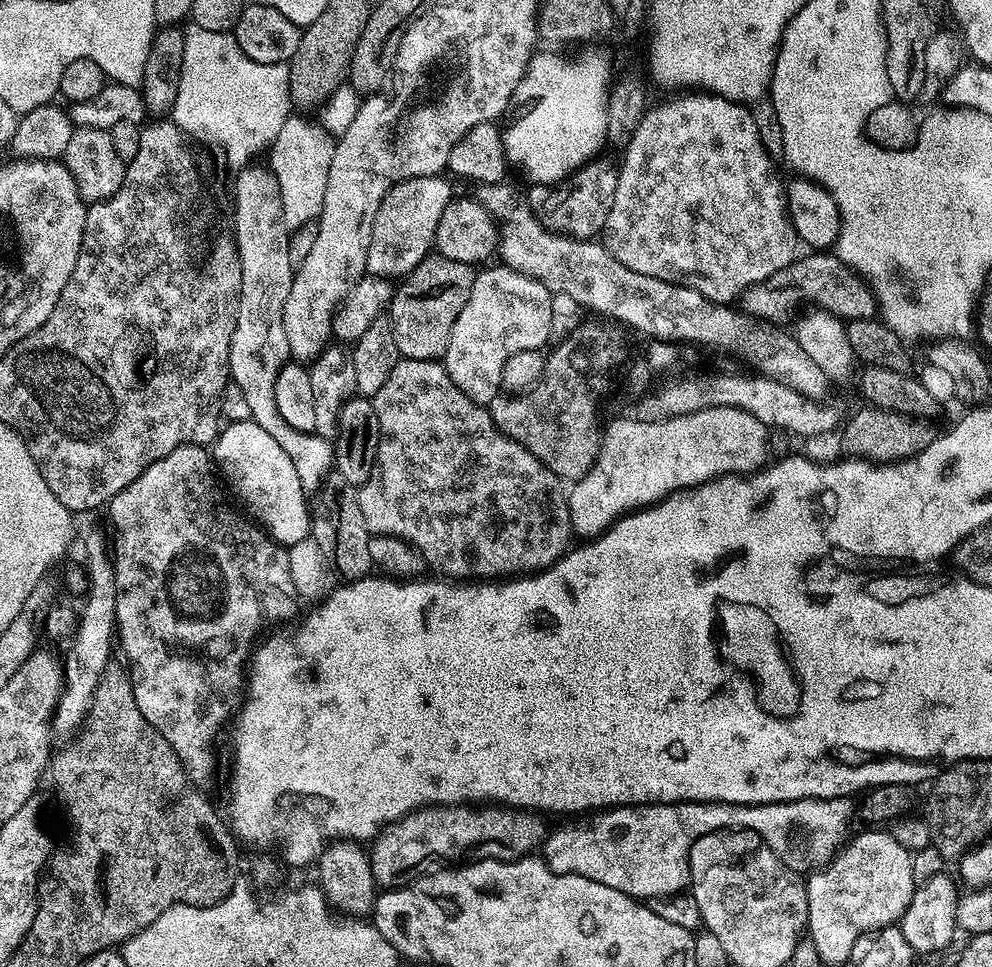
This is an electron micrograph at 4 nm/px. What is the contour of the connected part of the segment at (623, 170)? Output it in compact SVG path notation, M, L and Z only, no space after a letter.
M680 94L677 100L668 100L665 104L653 103L645 112L642 122L638 122L638 130L634 130L634 138L630 138L628 147L623 149L624 161L618 164L618 186L614 190L614 202L610 206L610 214L604 223L602 243L622 266L634 270L638 274L653 276L659 280L670 280L673 284L686 284L698 290L707 300L715 304L733 303L732 299L739 297L745 288L752 284L770 278L778 270L790 266L797 259L796 226L790 215L785 181L780 181L776 173L776 164L760 137L760 128L751 116L749 109L743 103L727 100L711 94Z

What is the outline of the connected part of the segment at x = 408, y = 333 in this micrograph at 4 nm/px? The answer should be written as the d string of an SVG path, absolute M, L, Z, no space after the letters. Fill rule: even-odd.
M429 254L418 267L399 281L390 305L390 323L394 342L405 360L439 361L446 354L450 330L462 306L470 298L476 272L473 265L454 262L439 254Z

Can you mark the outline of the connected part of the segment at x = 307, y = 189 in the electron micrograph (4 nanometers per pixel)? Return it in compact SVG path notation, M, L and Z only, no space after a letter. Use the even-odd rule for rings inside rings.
M290 114L282 124L272 145L269 145L268 155L270 161L268 167L274 173L279 184L279 192L282 194L283 220L286 228L295 230L310 220L315 221L321 212L322 202L325 201L326 183L329 178L330 163L336 149L337 139L319 123L308 121L300 114Z

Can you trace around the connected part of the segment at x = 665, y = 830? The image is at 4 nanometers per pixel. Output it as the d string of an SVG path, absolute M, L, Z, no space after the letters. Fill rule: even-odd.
M835 796L834 798L802 798L801 800L782 800L780 802L768 803L724 803L721 800L685 800L683 802L657 802L654 804L637 804L635 806L616 806L611 810L601 811L593 818L589 824L572 824L569 828L560 828L557 832L549 831L545 835L542 845L542 859L547 864L548 869L558 874L570 874L571 876L581 876L582 878L590 878L594 882L602 882L606 886L610 886L626 894L627 896L636 897L637 901L648 902L653 898L669 898L677 893L683 893L689 887L690 881L693 879L691 874L690 858L691 847L694 846L696 839L702 838L707 832L714 832L720 829L748 829L756 831L762 838L772 836L770 847L773 856L781 860L791 872L799 872L801 874L811 874L818 868L826 868L831 864L832 859L836 857L837 852L844 847L849 839L848 827L852 824L852 803L853 801L846 796Z

